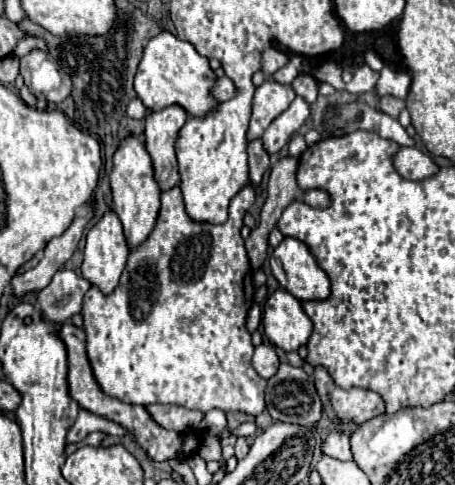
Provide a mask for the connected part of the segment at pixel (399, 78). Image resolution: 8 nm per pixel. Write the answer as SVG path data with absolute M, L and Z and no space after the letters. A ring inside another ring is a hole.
M383 67L381 69L381 79L375 85L375 93L379 97L395 95L399 99L405 99L409 95L409 87L411 87L411 75L407 71Z

